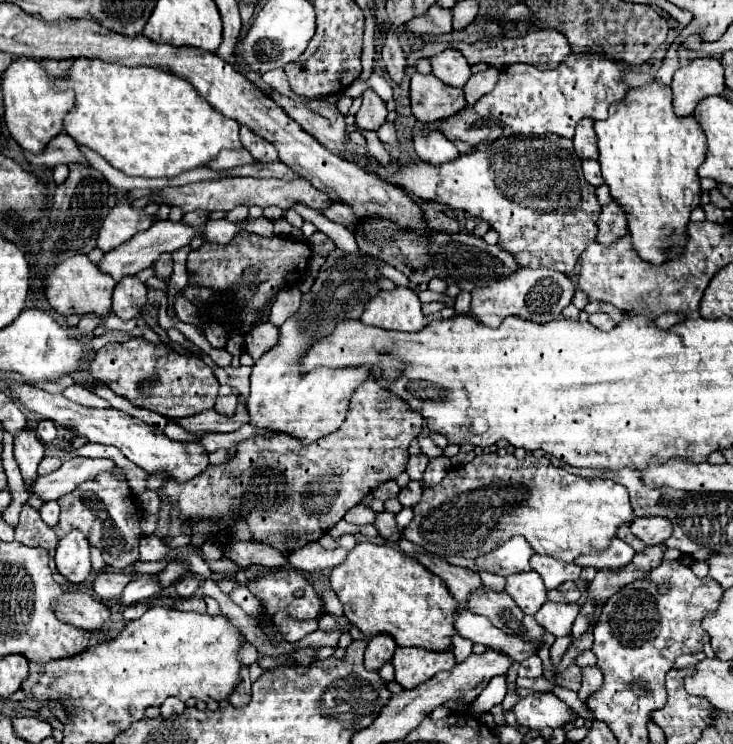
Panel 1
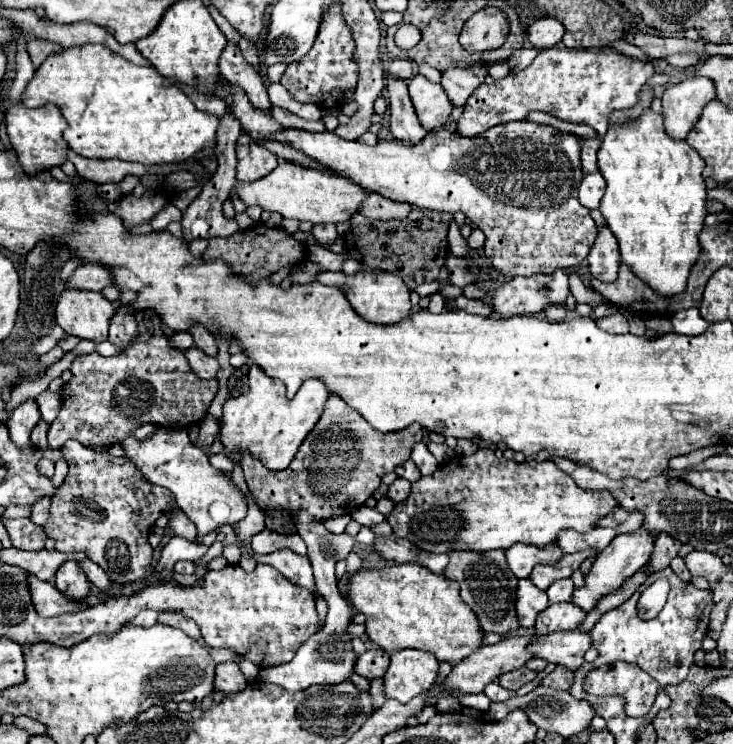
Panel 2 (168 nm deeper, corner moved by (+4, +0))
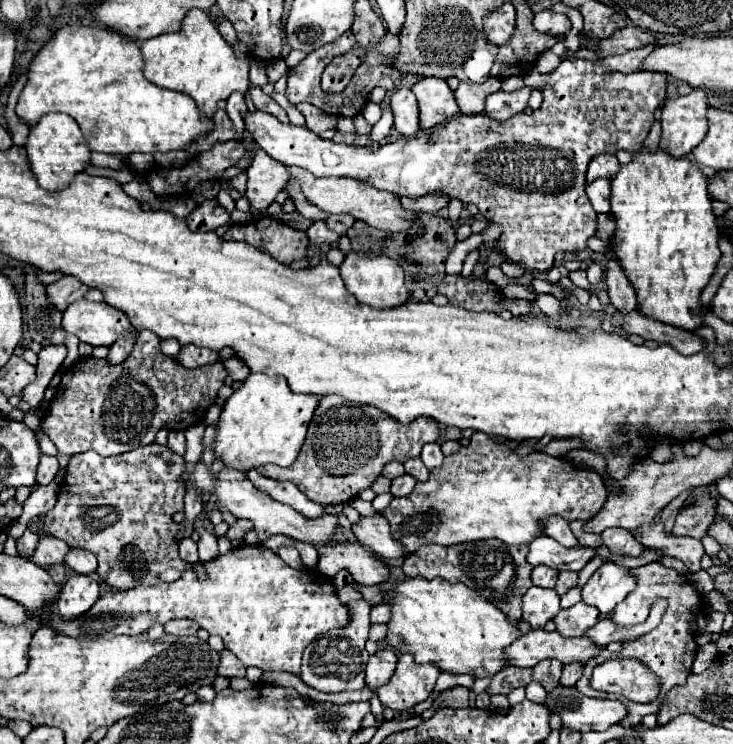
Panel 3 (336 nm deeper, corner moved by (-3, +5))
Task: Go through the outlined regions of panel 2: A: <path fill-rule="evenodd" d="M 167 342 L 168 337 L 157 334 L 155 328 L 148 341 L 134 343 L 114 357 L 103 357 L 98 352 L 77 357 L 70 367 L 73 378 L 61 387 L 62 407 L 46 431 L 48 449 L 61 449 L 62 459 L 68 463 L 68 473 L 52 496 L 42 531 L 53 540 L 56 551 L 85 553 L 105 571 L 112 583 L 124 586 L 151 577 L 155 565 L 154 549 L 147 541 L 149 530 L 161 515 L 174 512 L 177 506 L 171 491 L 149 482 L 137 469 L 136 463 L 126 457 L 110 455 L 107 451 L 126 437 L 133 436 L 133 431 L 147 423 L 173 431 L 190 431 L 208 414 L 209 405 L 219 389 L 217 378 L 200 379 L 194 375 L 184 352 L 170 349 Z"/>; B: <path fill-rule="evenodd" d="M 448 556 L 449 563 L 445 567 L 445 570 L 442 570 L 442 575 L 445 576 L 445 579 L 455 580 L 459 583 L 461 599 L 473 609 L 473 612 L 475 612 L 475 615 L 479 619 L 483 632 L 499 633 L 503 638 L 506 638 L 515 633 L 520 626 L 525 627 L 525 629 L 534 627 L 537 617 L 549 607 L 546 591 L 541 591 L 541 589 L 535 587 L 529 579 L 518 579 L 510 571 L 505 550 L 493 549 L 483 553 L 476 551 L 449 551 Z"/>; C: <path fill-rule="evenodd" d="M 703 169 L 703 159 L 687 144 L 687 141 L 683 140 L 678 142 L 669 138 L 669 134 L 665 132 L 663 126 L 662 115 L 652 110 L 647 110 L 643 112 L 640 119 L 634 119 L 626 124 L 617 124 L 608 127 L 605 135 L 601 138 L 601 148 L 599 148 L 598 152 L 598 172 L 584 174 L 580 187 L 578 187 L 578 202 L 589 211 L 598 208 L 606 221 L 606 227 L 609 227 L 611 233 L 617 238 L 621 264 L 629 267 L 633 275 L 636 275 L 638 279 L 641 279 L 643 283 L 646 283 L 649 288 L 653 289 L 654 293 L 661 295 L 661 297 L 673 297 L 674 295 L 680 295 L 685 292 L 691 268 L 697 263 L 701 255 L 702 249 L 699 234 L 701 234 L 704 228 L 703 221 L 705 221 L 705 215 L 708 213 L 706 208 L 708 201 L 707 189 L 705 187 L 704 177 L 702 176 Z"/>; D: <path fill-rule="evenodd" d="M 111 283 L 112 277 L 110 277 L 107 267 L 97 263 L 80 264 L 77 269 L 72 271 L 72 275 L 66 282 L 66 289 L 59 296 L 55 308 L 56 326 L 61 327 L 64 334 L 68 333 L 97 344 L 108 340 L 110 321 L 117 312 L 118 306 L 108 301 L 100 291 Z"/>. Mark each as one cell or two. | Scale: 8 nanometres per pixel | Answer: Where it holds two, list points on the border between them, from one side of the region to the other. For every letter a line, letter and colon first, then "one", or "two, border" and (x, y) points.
A: two, border (61, 449), (68, 440), (73, 439), (94, 450), (106, 452)
B: two, border (519, 579), (515, 592), (514, 609), (517, 622), (520, 625)
C: two, border (599, 171), (604, 180), (605, 187), (598, 208)
D: two, border (66, 288), (83, 290), (99, 292)

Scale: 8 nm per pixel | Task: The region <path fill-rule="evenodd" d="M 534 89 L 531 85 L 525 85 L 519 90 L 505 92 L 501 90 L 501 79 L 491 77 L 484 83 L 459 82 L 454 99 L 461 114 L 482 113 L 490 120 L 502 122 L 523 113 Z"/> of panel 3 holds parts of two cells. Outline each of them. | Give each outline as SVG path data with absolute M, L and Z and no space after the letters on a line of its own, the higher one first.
M491 77L484 83L459 82L454 99L464 115L480 114L484 111L486 95L501 89L501 79Z
M525 85L513 92L505 92L501 89L492 92L486 95L482 114L490 120L502 122L514 117L515 114L523 113L534 89L535 87L531 85Z

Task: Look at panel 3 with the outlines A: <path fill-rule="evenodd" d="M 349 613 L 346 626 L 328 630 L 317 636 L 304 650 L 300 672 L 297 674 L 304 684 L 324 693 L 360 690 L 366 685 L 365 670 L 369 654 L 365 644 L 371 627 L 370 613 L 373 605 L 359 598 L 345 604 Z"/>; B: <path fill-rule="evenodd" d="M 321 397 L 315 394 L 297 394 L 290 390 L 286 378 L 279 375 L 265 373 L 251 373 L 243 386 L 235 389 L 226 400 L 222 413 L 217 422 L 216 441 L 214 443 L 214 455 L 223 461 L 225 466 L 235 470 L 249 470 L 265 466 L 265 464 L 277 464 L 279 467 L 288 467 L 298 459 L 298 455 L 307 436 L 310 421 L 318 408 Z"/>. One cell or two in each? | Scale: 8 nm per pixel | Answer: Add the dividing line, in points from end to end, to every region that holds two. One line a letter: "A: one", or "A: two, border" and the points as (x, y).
A: one
B: one

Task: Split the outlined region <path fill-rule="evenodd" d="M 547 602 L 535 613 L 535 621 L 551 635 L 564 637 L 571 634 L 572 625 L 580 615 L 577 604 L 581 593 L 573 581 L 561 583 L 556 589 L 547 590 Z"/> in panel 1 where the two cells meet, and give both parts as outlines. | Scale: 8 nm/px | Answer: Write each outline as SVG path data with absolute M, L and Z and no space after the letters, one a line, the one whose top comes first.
M573 581L561 583L556 589L547 590L547 600L561 603L577 603L581 593Z
M548 600L535 613L535 621L545 627L551 635L564 637L571 634L572 625L580 615L577 603L561 603Z

